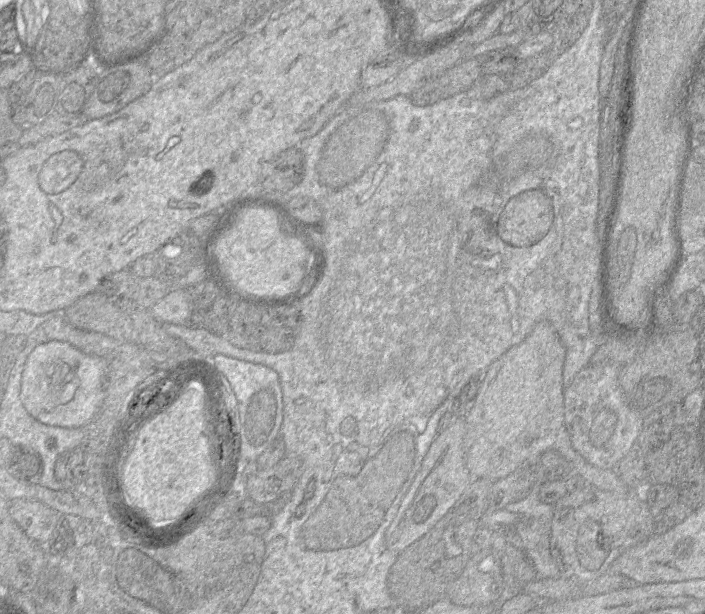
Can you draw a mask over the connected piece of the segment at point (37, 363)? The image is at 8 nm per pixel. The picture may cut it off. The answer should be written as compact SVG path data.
M50 340L38 345L29 355L22 373L20 398L28 413L43 424L76 428L89 423L100 410L105 390L105 357L88 355L69 343Z

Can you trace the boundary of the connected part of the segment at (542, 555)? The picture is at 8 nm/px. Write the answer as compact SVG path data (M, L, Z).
M536 482L529 495L517 502L508 504L504 509L517 514L520 519L514 524L517 534L520 537L520 548L528 555L533 562L538 578L561 577L561 571L551 555L550 534L551 521L553 516L553 505L543 503L539 498L540 482Z

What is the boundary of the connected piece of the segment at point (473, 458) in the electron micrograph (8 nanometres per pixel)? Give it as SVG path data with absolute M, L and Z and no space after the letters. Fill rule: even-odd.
M541 321L520 344L511 347L487 368L480 379L480 390L465 416L464 451L466 466L472 478L491 481L502 479L522 465L534 465L543 452L554 450L571 464L574 472L588 485L612 493L641 492L630 489L615 469L596 467L573 448L565 427L562 379L565 356L565 347L553 326L547 321Z

